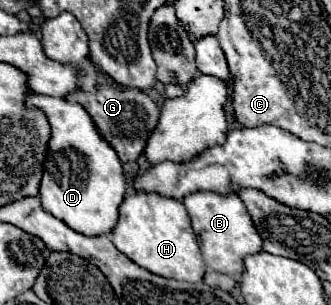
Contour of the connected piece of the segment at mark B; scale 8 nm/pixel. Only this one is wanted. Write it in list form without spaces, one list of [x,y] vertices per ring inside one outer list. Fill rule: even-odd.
[[[199,191],[185,197],[183,205],[187,207],[187,213],[193,223],[193,231],[199,241],[199,251],[205,259],[205,263],[219,273],[227,273],[235,279],[239,279],[245,271],[243,259],[245,255],[253,255],[263,251],[263,239],[245,207],[245,203],[237,197],[223,197],[211,191]]]

